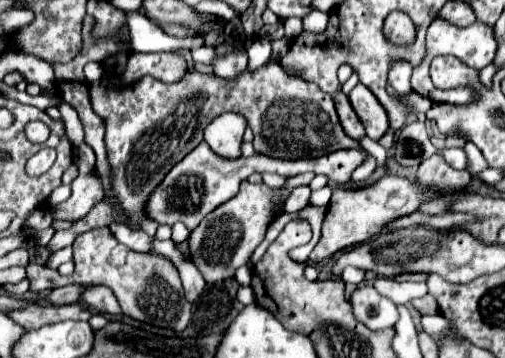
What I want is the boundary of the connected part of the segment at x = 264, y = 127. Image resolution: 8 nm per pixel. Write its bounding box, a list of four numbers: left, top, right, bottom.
[47,62,361,252]

